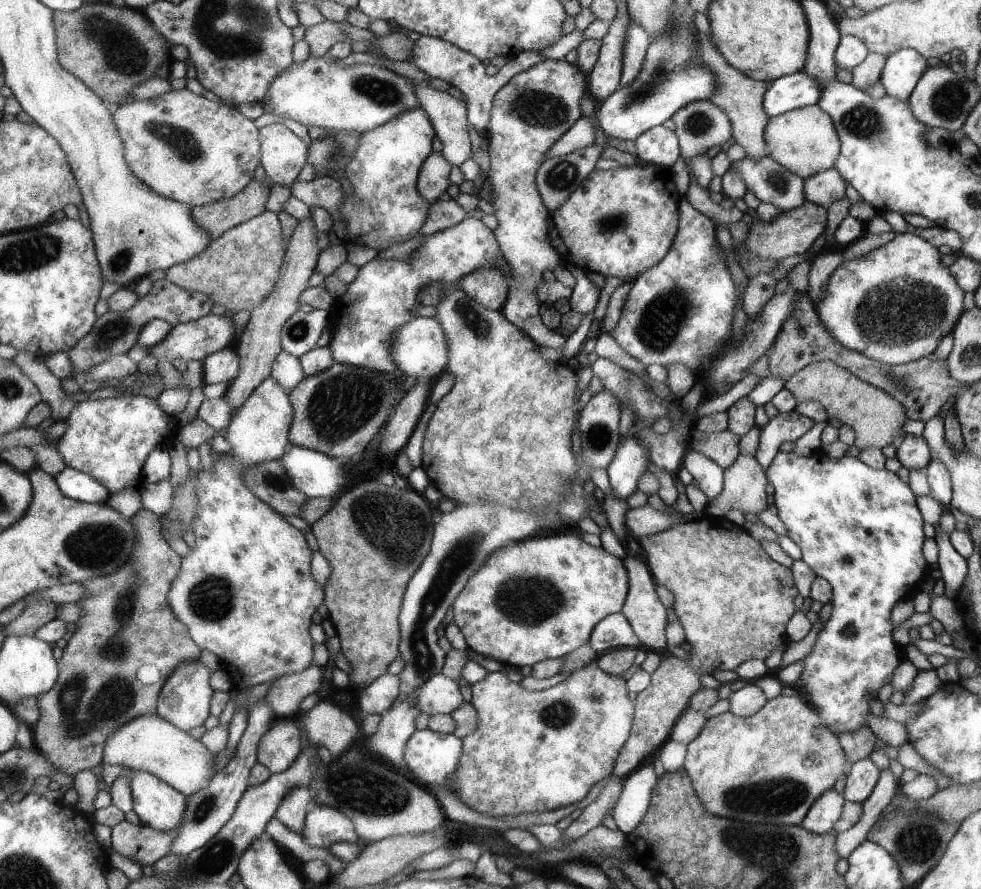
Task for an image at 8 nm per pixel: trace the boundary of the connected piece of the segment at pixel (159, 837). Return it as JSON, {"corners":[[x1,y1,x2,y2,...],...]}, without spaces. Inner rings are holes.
{"corners":[[124,820,113,828,112,848,140,864,143,869,169,853,173,836,172,832,162,832,142,823,136,825]]}

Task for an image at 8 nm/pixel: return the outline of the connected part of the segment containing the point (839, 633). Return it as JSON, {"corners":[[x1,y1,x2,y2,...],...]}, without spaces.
{"corners":[[822,448,810,456,779,450,766,472,775,488,777,515,786,525,787,535,801,548,801,559,833,588,831,618,823,624,811,652,803,658,804,669,795,692,805,698,836,736,857,731,866,725,866,714,870,713,868,702,876,699,884,684,890,683,903,658,892,640,890,615,894,605,928,568,922,556,924,517,916,506,916,495,896,473,870,468,858,457,845,455,835,459]]}

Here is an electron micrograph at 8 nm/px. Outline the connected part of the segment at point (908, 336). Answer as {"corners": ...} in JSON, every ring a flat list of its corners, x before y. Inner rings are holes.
{"corners":[[896,233,883,246,859,258,842,261,830,275,827,287,815,306,820,320,842,346,871,359,899,365,934,353,944,336,957,326,964,310,965,290,941,261,938,247,912,233]]}

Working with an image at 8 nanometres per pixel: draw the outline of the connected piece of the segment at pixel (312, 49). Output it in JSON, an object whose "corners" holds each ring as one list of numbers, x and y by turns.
{"corners":[[328,20,308,27,304,40,308,43,309,54,317,57,326,55,337,42,350,41,339,24]]}

